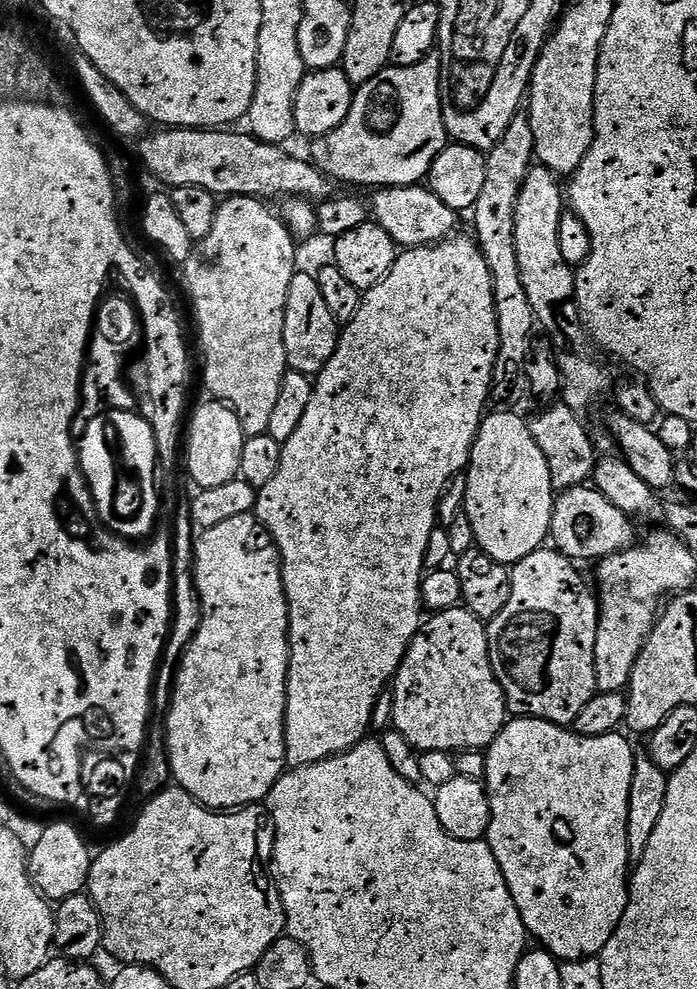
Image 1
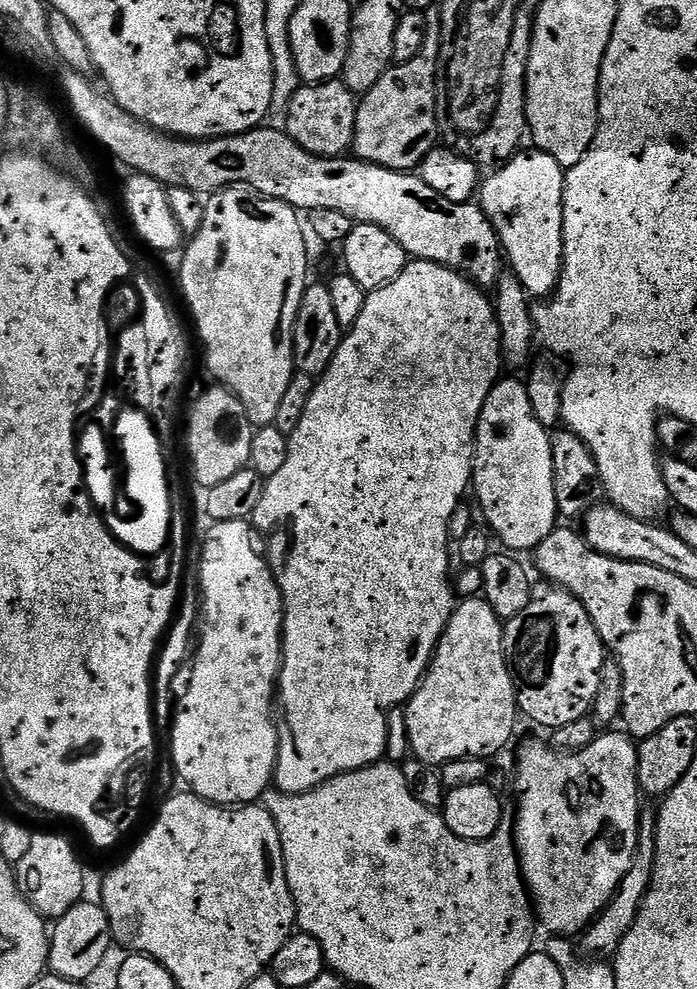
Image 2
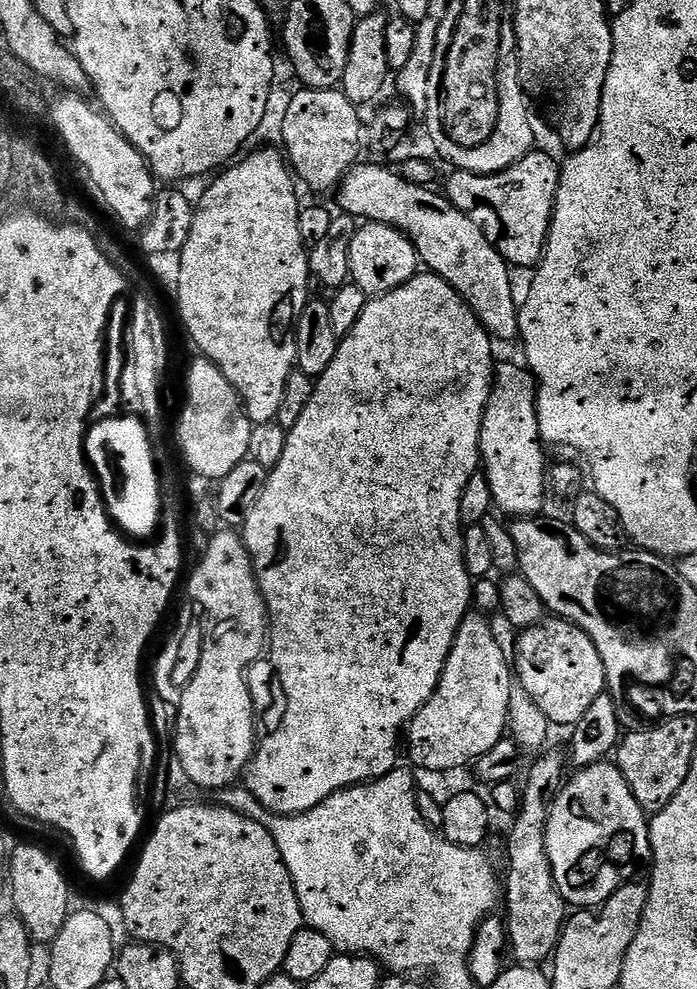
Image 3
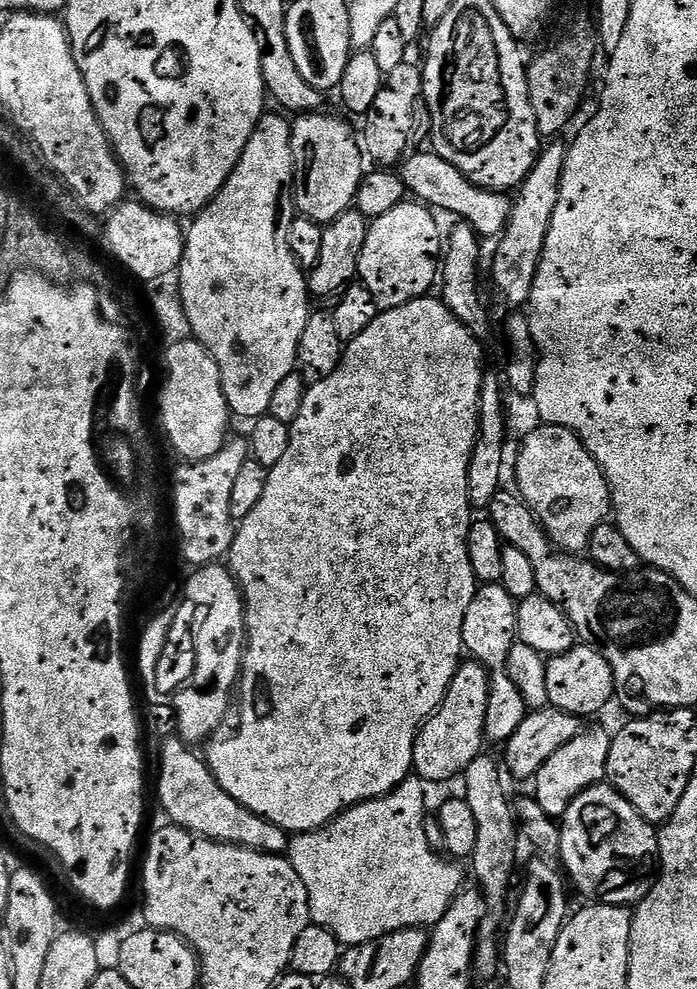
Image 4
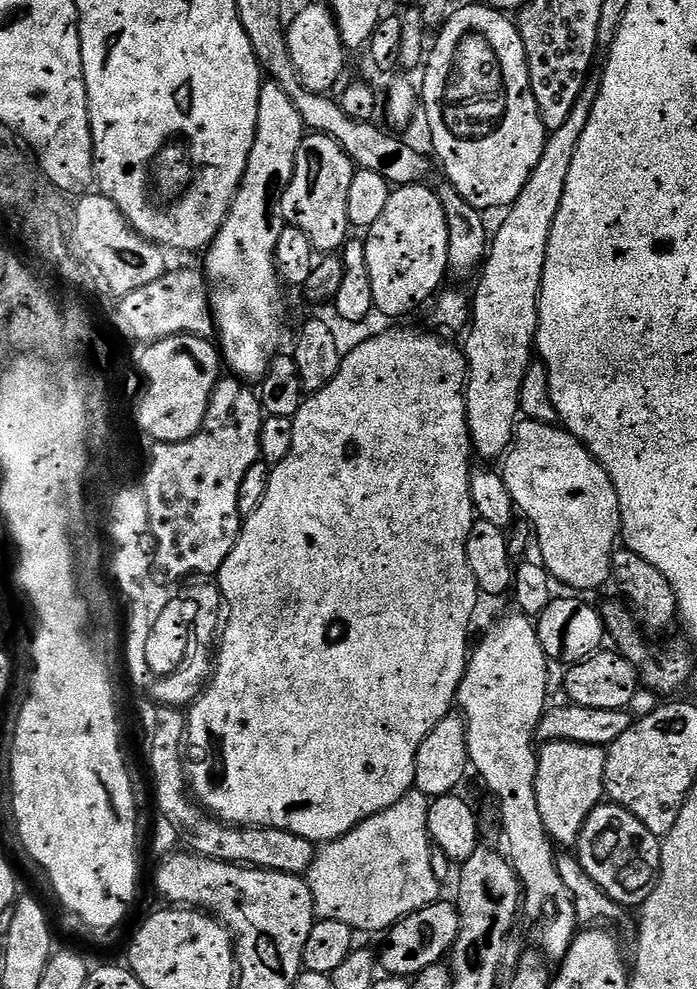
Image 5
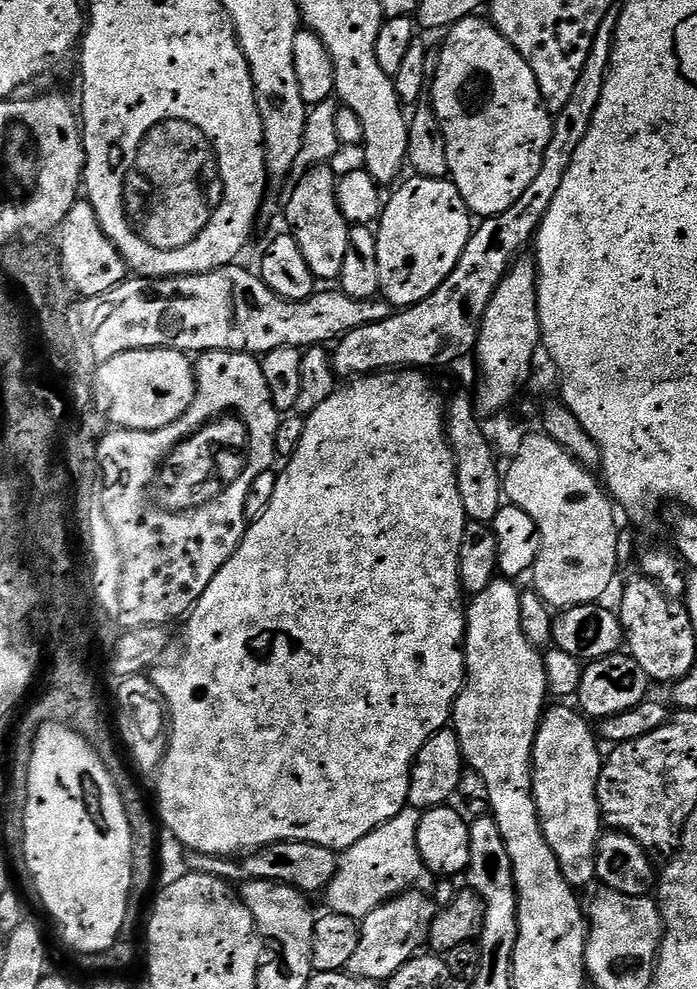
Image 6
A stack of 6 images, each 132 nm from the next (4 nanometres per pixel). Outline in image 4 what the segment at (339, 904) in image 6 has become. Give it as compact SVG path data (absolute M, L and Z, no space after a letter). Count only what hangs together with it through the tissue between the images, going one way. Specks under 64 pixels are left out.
M413 774L390 794L347 808L326 827L302 832L289 839L286 855L306 886L311 923L333 932L341 945L365 944L407 928L431 929L465 887L464 876L456 865L459 863L445 858L426 842L424 783Z

